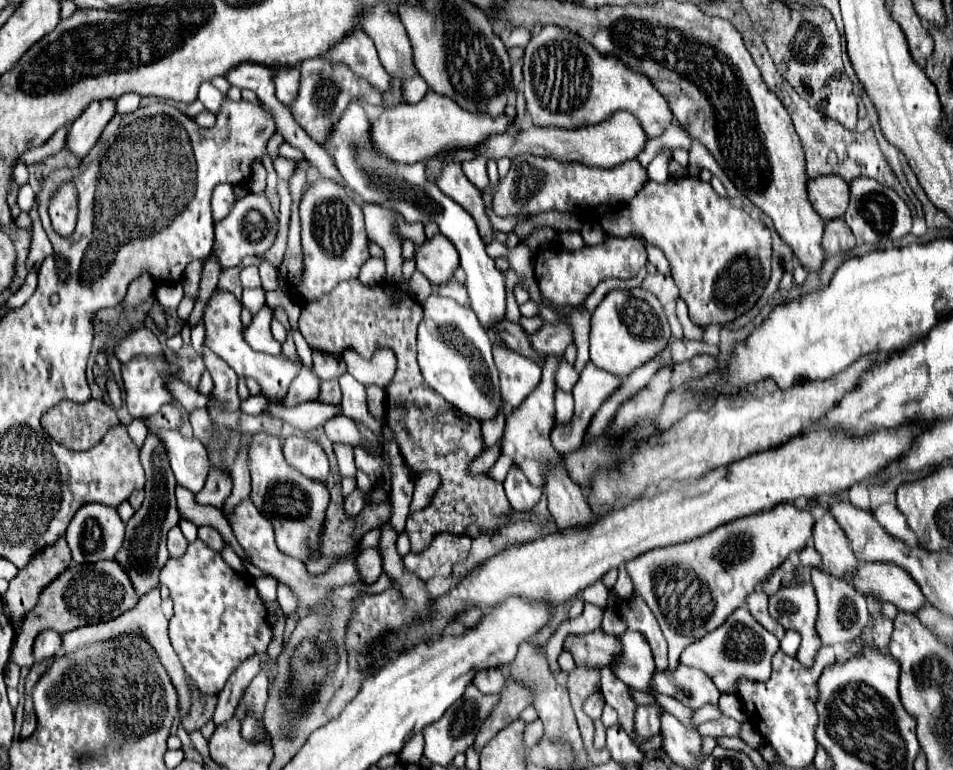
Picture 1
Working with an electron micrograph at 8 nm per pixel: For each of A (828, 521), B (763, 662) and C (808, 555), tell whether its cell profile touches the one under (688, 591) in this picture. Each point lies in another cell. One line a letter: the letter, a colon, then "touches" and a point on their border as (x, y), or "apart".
A: touches (812, 532)
B: touches (708, 632)
C: touches (805, 546)

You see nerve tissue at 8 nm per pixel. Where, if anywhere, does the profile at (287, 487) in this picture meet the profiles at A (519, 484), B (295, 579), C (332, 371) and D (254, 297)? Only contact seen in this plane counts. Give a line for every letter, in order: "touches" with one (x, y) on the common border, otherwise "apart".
A: apart
B: touches (274, 532)
C: apart
D: apart

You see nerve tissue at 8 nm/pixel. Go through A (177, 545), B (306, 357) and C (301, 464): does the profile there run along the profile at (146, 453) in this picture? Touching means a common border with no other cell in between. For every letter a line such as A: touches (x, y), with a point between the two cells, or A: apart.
A: touches (166, 540)
B: apart
C: apart

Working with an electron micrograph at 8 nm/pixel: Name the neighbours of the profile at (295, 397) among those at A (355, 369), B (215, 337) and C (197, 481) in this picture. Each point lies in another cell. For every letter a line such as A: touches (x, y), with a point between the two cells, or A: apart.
A: apart
B: touches (289, 384)
C: apart

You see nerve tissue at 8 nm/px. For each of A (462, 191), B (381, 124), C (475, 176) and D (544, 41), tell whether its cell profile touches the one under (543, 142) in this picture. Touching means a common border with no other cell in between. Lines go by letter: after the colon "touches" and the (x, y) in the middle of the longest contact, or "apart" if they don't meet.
A: touches (444, 165)
B: touches (480, 144)
C: touches (474, 158)
D: touches (600, 122)

